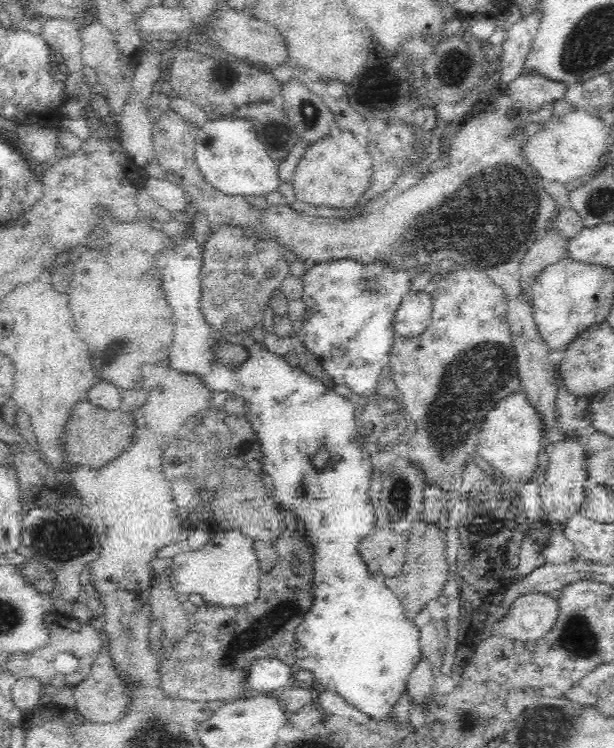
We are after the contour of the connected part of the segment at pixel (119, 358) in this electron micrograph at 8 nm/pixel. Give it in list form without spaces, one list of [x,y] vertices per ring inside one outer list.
[[[100,205],[98,208],[98,226],[89,232],[86,250],[81,252],[80,257],[74,262],[74,278],[67,290],[69,306],[72,316],[76,320],[76,328],[80,332],[80,338],[88,344],[92,354],[92,364],[98,372],[100,381],[110,381],[122,390],[143,389],[144,379],[141,367],[144,365],[161,364],[167,362],[172,346],[172,307],[166,302],[166,294],[162,290],[162,276],[148,274],[158,268],[158,258],[166,250],[172,250],[176,246],[173,236],[169,236],[159,227],[151,226],[142,220],[124,222],[118,219]]]

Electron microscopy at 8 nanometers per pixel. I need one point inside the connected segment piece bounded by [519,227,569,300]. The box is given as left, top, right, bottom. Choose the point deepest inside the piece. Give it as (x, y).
(550, 247)

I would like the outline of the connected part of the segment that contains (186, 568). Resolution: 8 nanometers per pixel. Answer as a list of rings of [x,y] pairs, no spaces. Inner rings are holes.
[[[217,531],[210,544],[198,550],[180,552],[172,560],[168,580],[177,593],[200,594],[206,603],[218,606],[242,606],[258,598],[260,564],[256,560],[254,544],[248,534]]]

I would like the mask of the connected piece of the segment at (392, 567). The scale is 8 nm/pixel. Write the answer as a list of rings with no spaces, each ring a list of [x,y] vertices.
[[[390,526],[375,528],[360,544],[360,554],[370,572],[389,579],[403,569],[407,540],[404,533],[394,532]]]

